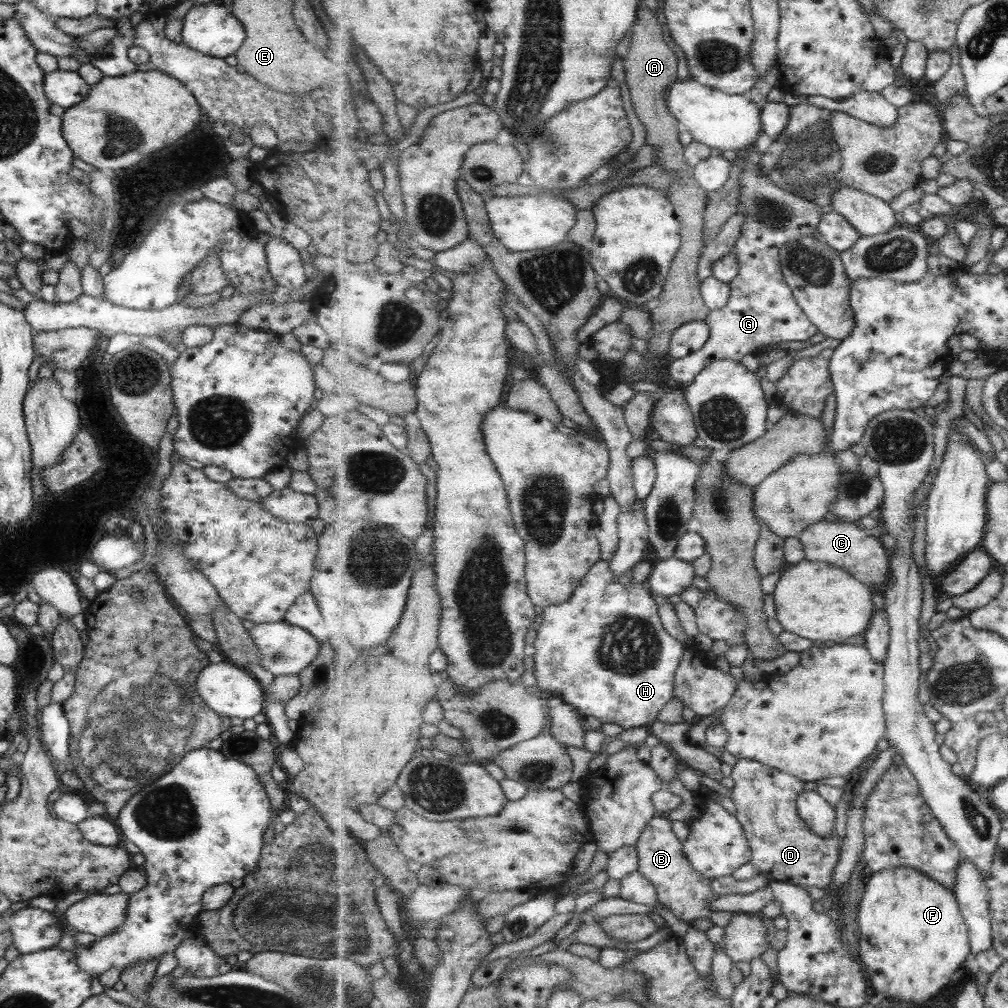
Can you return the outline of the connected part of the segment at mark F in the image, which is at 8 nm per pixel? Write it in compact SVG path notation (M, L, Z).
M898 866L870 873L865 885L866 887L864 888L864 895L860 900L857 918L858 928L860 930L858 937L860 951L858 956L860 962L865 966L865 972L867 972L872 992L880 993L887 998L895 998L897 1002L909 1002L912 1006L921 1006L921 1004L925 1004L927 1000L935 998L949 982L952 982L951 976L957 972L957 968L967 960L967 956L969 956L969 952L971 952L970 928L966 923L966 918L963 916L958 898L955 893L949 892L943 884L939 884L939 882L932 879L929 875L923 874L923 871L910 866Z

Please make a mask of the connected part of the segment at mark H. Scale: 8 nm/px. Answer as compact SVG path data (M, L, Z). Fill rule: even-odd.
M601 558L597 564L583 577L582 583L579 584L575 594L570 601L557 606L547 606L540 608L540 627L533 647L536 650L534 656L534 677L536 684L542 691L548 691L551 695L562 698L565 702L572 704L580 713L586 716L594 716L602 724L619 724L623 728L635 728L635 726L644 726L648 728L657 720L659 712L663 710L663 706L673 700L675 687L675 674L678 673L681 661L686 654L686 647L681 640L671 636L662 624L662 618L659 616L659 605L656 602L655 595L648 588L648 580L653 572L654 562L641 561L635 565L630 572L632 576L632 584L630 587L623 586L621 582L616 581L615 575L610 567L610 562Z

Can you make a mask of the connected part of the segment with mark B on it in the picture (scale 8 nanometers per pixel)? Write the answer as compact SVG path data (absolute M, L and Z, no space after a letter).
M657 814L650 820L636 847L640 858L638 871L655 886L661 903L665 903L671 912L679 914L677 918L689 926L693 920L709 918L709 914L713 911L710 908L712 902L721 896L711 889L712 879L703 876L692 867L684 853L683 841L677 838L673 830L672 820Z

